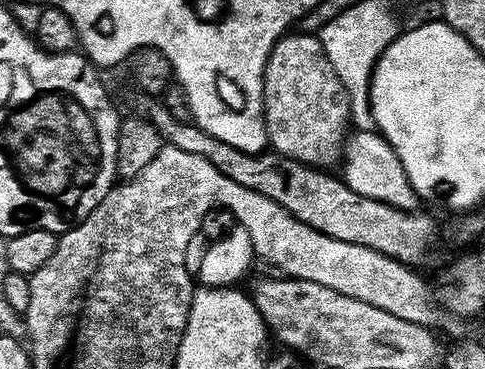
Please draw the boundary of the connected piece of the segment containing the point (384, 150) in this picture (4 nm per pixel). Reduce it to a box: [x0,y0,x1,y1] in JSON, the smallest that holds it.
[342,130,422,211]

